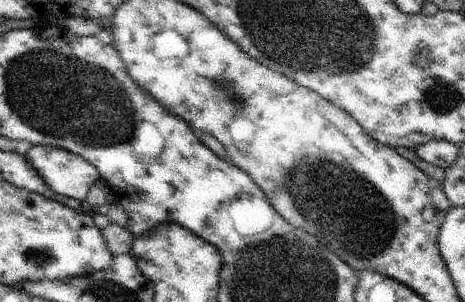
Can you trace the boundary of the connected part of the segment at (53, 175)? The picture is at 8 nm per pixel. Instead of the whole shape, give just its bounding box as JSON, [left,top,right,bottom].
[26,146,100,203]

